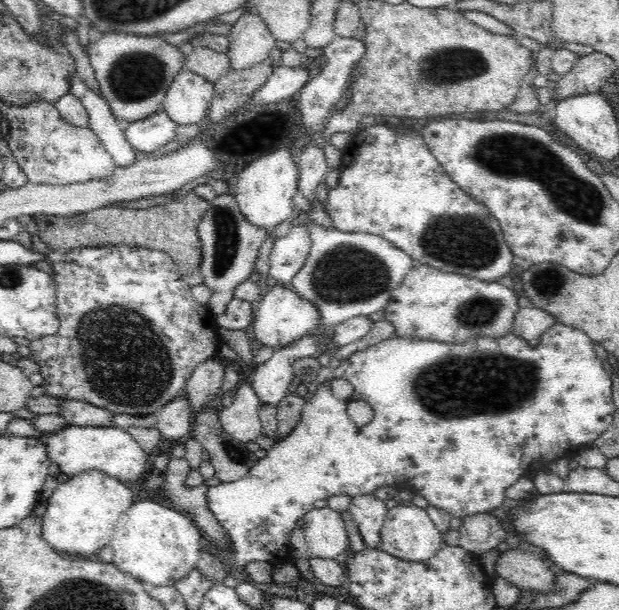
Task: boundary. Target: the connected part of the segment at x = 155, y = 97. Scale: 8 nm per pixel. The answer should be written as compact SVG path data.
M99 33L86 47L101 96L111 106L118 120L134 122L160 110L172 81L184 68L186 56L159 36L142 36L128 33Z

